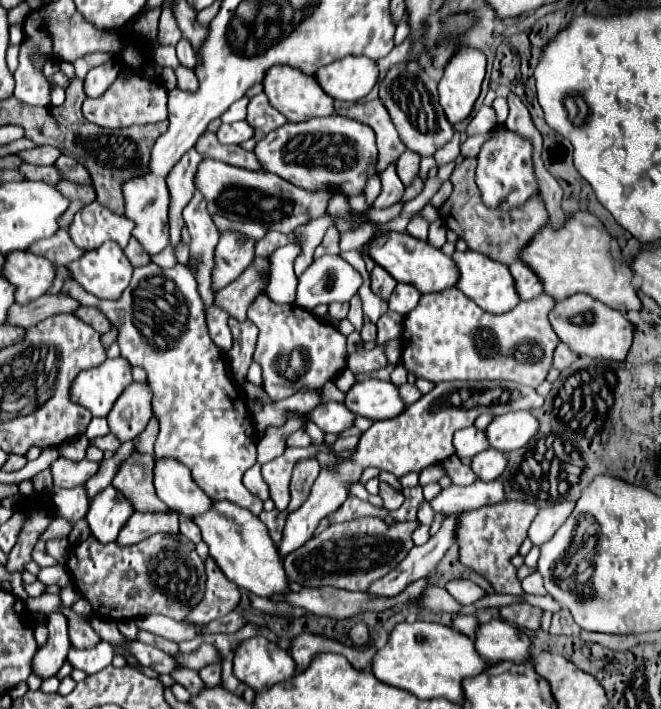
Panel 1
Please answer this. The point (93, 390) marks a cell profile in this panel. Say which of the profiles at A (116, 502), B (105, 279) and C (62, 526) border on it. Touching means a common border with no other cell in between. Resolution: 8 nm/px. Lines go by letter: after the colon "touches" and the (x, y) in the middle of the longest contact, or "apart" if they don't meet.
A: apart
B: apart
C: apart

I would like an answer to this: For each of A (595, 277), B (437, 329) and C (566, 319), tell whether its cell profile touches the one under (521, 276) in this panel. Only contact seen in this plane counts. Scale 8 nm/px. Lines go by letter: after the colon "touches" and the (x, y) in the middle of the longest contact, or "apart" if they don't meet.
A: touches (534, 272)
B: touches (533, 298)
C: apart

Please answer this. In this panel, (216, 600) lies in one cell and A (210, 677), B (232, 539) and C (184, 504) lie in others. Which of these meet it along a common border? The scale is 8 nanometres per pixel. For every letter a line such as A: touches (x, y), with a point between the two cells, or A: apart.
A: apart
B: touches (224, 573)
C: apart

